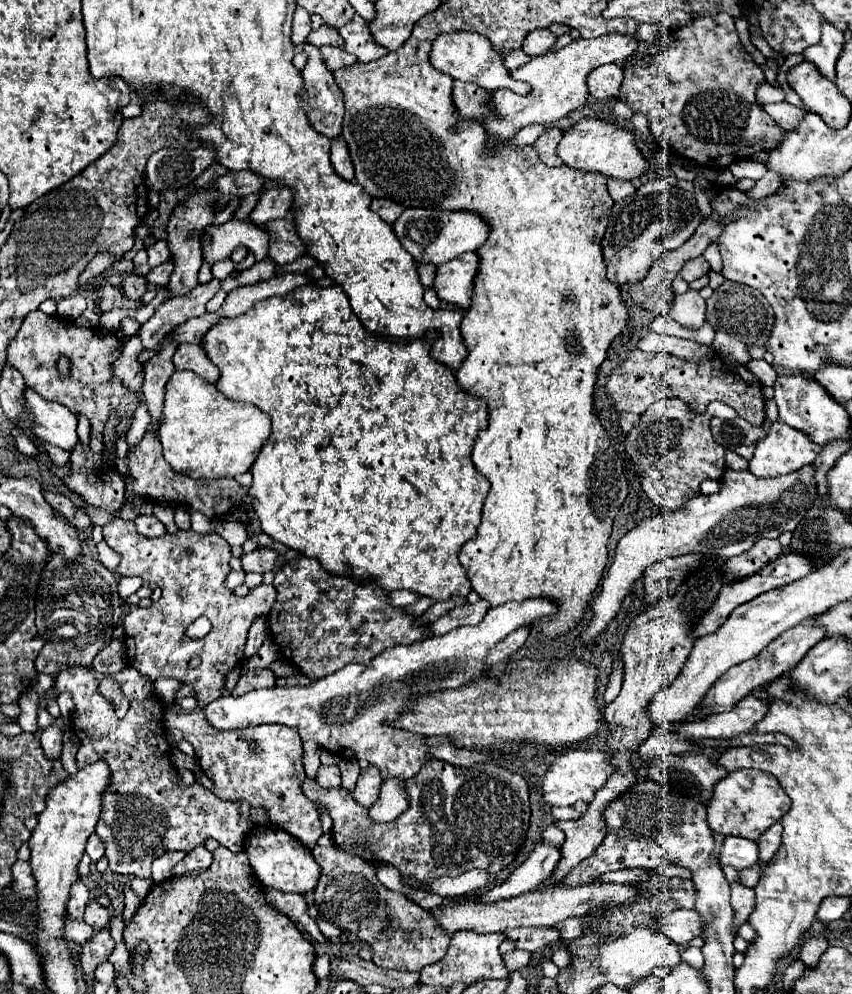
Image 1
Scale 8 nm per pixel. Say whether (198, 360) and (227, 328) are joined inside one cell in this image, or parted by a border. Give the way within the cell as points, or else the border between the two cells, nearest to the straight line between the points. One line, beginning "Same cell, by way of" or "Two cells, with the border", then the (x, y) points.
Two cells, with the border (203, 344), (206, 355), (220, 370), (220, 379), (215, 384)

